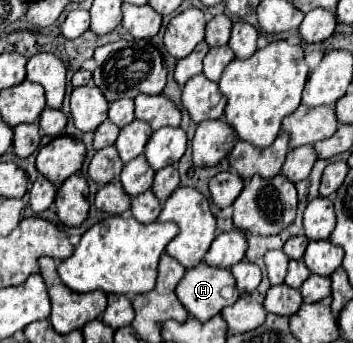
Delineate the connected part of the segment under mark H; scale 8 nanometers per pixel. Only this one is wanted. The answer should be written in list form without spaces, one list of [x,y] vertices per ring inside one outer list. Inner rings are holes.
[[[204,263],[186,271],[184,279],[176,287],[176,295],[186,311],[202,323],[206,323],[208,319],[218,315],[222,307],[238,299],[230,269],[206,267]],[[226,287],[228,293],[224,293]]]

